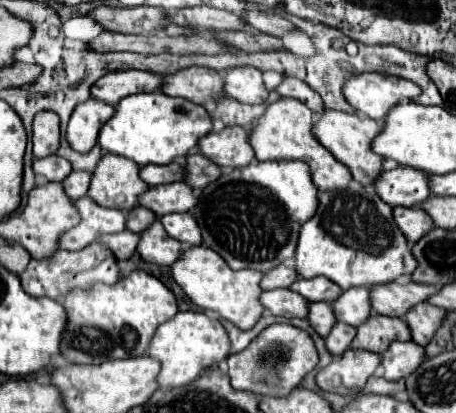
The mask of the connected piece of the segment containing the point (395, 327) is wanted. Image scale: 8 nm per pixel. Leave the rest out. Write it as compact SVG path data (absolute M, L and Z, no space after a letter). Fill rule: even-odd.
M371 313L371 317L357 327L357 337L353 339L353 349L365 349L373 353L383 353L391 341L409 341L409 327L399 317L383 317Z

